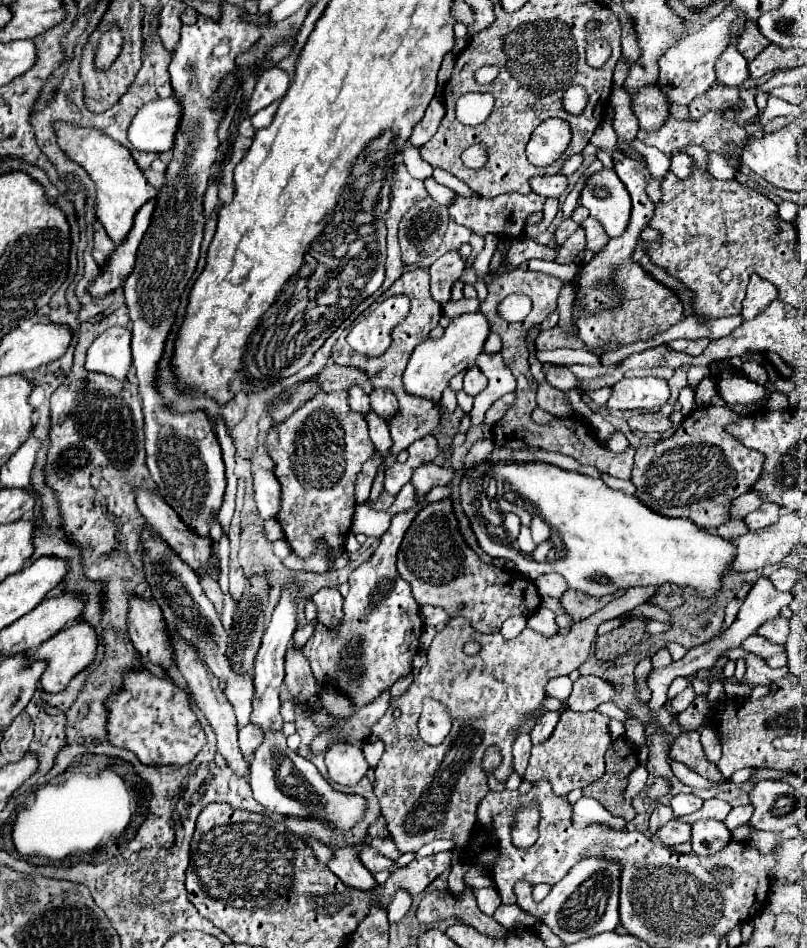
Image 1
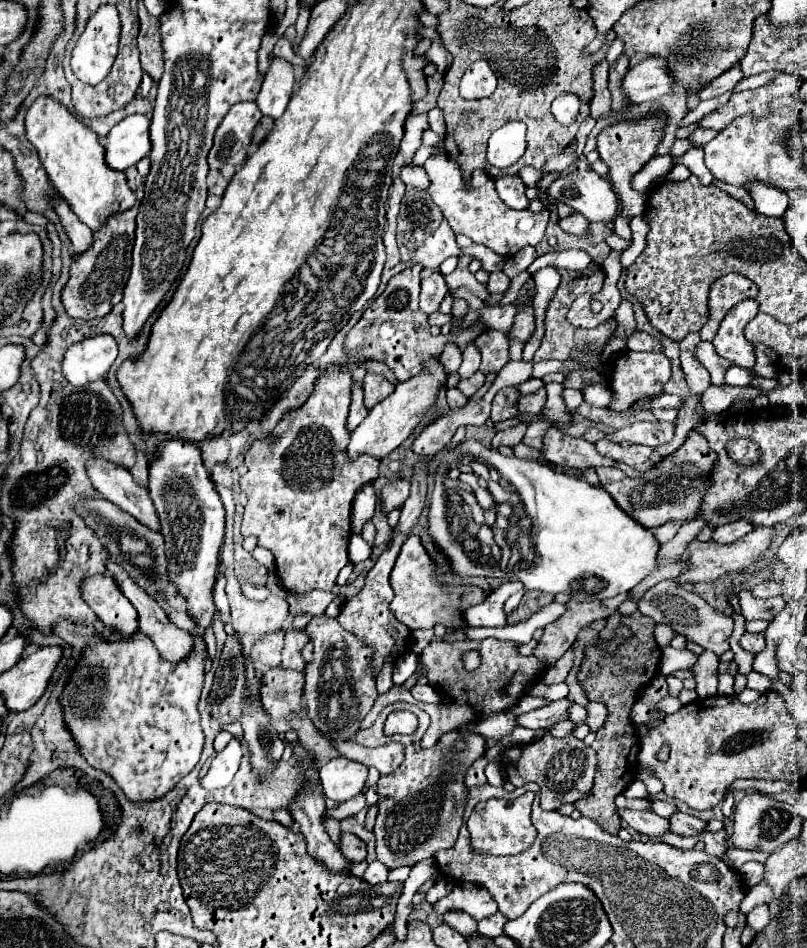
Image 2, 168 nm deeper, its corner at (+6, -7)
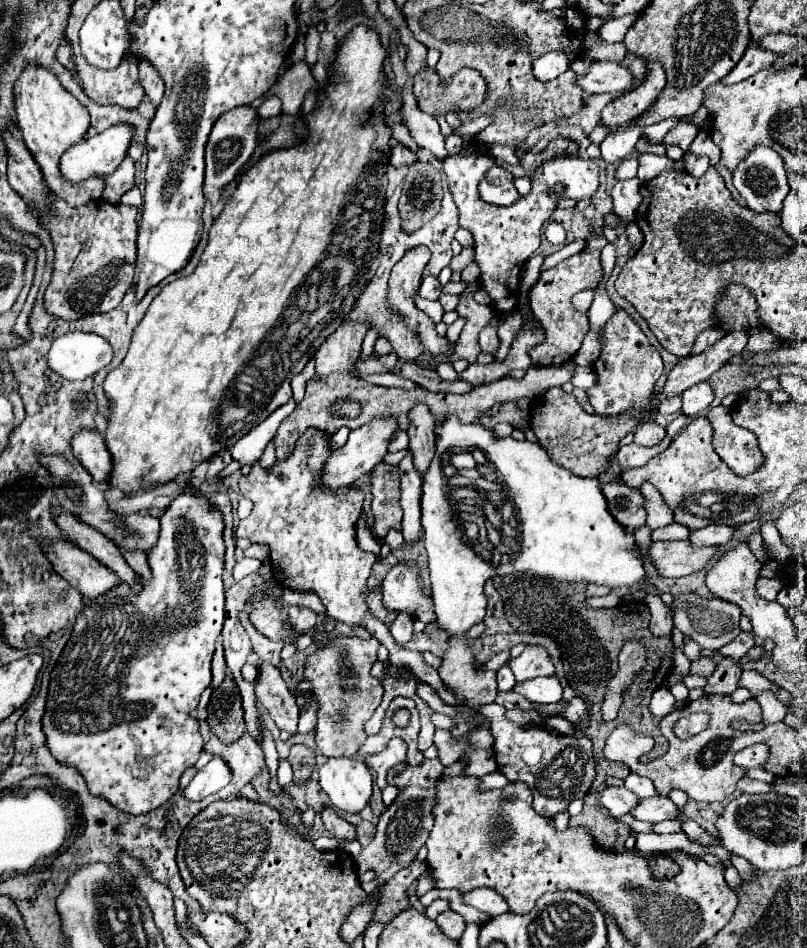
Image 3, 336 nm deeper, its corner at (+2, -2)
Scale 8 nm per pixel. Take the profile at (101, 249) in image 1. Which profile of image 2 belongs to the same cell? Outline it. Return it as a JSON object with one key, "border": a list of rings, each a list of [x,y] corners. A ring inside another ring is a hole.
{"border":[[[53,199],[53,205],[55,205],[55,211],[61,217],[63,229],[67,231],[67,235],[69,235],[69,239],[73,243],[73,253],[75,255],[85,253],[93,245],[93,231],[85,223],[81,223],[77,219],[77,215],[71,211],[71,207],[65,201]]]}

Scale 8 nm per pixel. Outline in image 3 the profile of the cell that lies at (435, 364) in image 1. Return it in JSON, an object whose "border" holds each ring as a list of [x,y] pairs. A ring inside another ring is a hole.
{"border":[[[373,420],[373,424],[369,424],[369,426],[365,426],[365,428],[357,428],[357,430],[353,430],[351,434],[349,434],[349,440],[347,440],[347,444],[343,446],[343,448],[339,448],[339,450],[335,450],[329,458],[327,458],[327,462],[325,462],[325,466],[323,466],[323,470],[321,470],[321,488],[323,490],[329,490],[329,492],[333,492],[333,490],[337,490],[337,488],[345,488],[345,486],[349,486],[349,484],[353,484],[357,478],[361,478],[363,474],[367,474],[367,472],[371,472],[373,470],[373,466],[377,466],[381,460],[383,460],[383,456],[387,454],[387,444],[389,444],[389,440],[391,440],[391,436],[397,432],[397,422],[395,420]]]}

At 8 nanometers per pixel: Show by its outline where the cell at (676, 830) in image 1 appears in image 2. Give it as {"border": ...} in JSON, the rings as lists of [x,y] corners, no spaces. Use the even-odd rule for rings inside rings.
{"border":[[[621,811],[619,815],[623,821],[629,823],[629,827],[633,827],[635,831],[651,837],[651,839],[661,839],[665,833],[671,833],[669,821],[663,817],[657,817],[655,813],[647,813],[647,811]]]}

